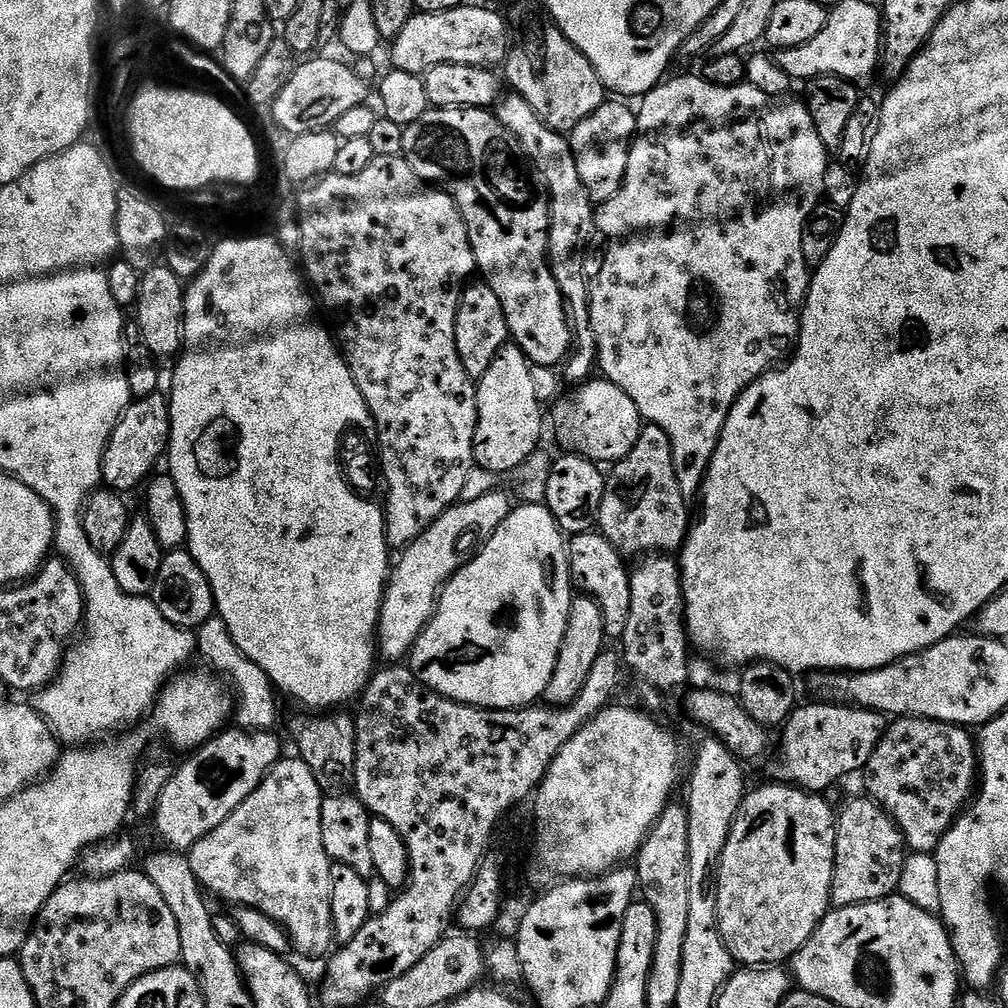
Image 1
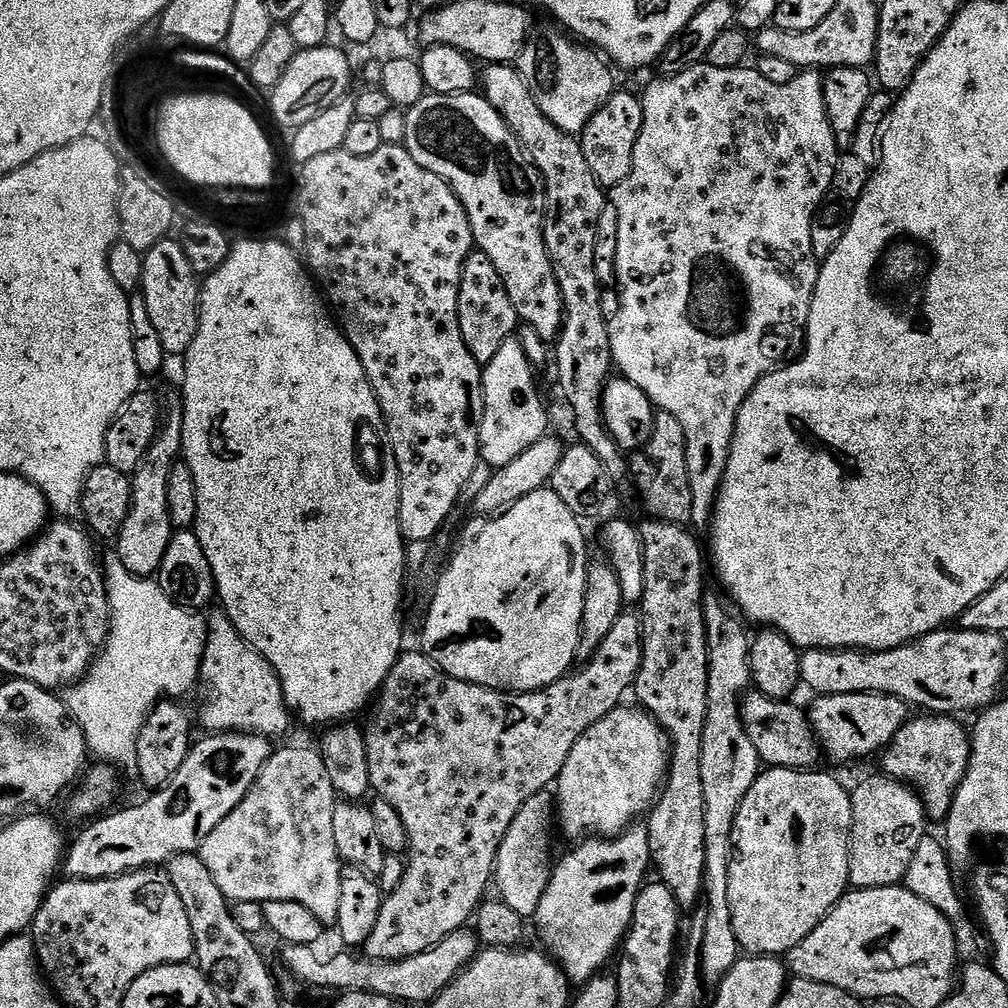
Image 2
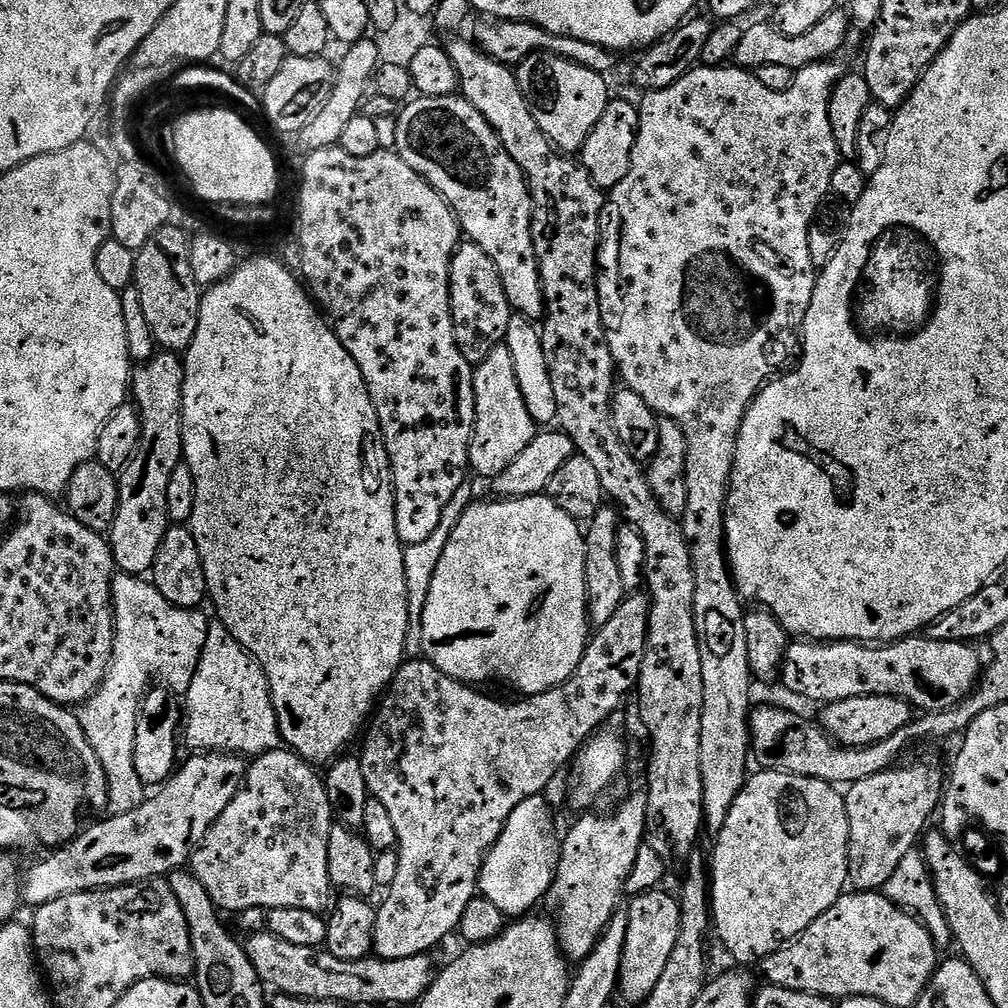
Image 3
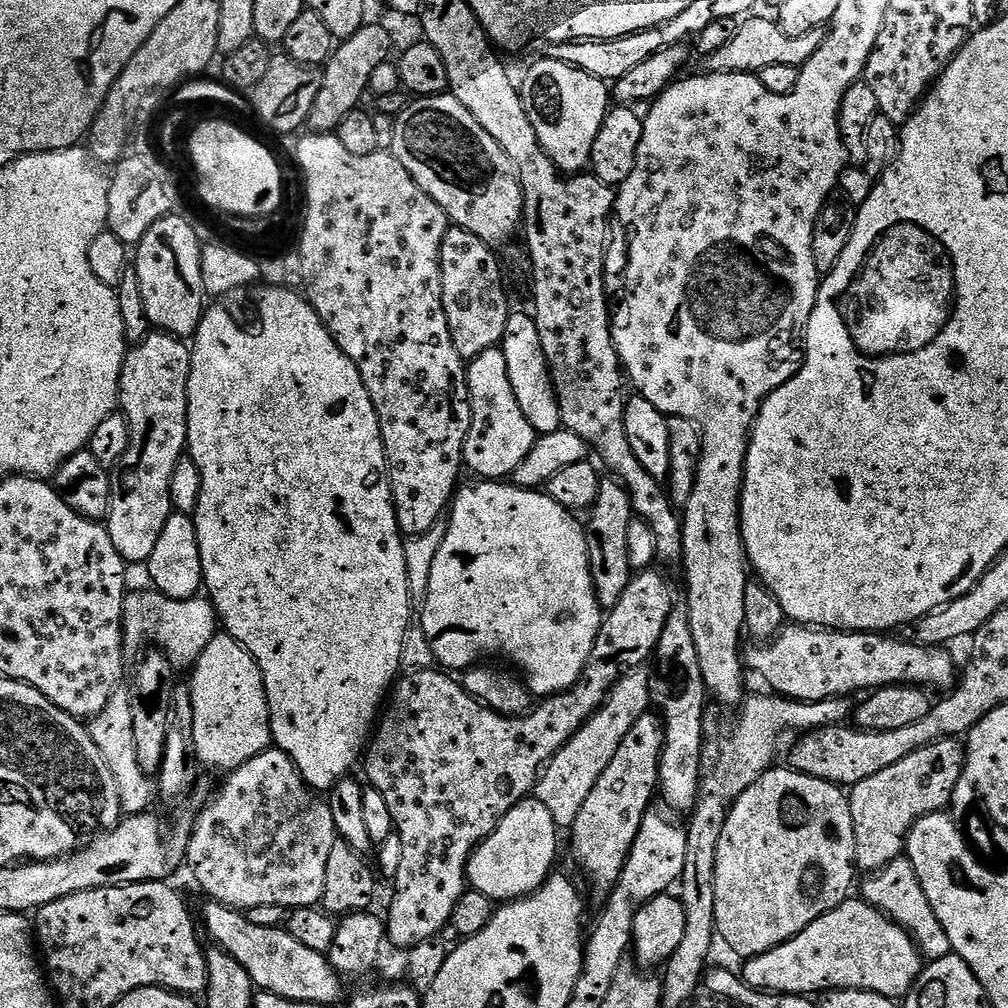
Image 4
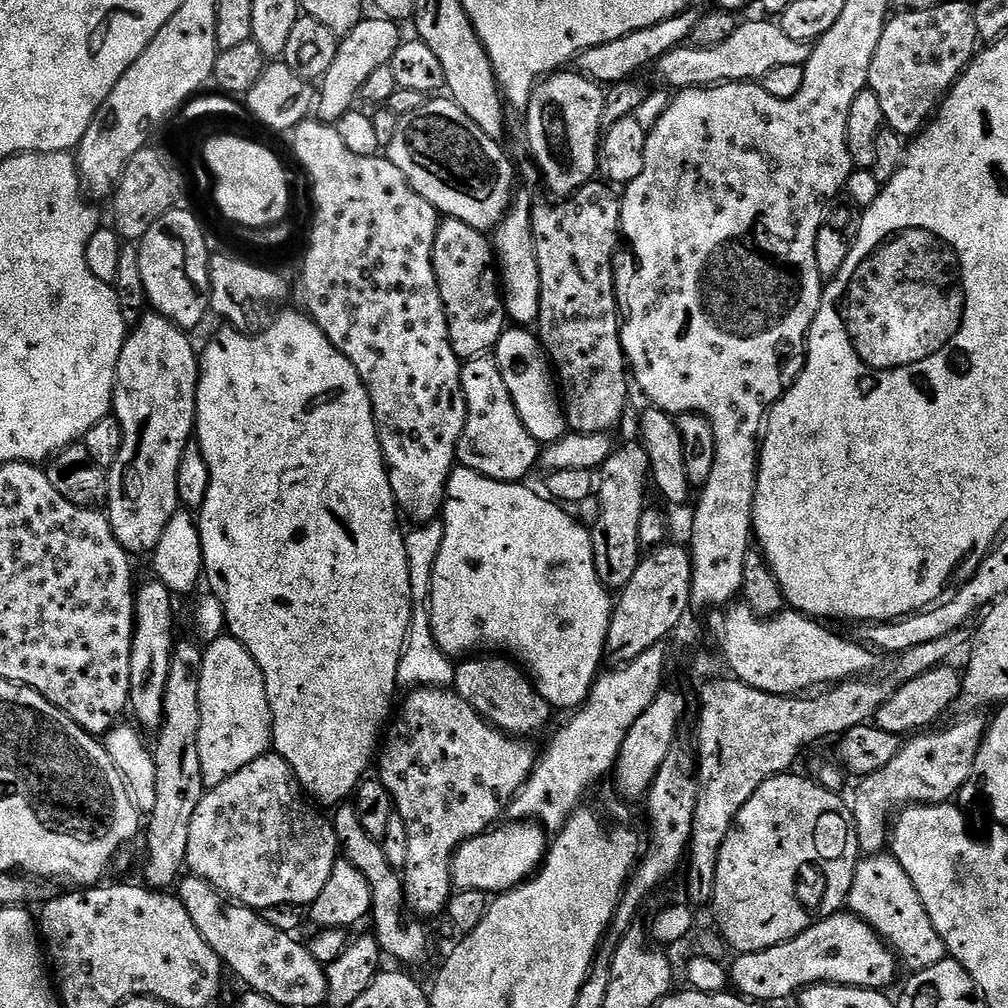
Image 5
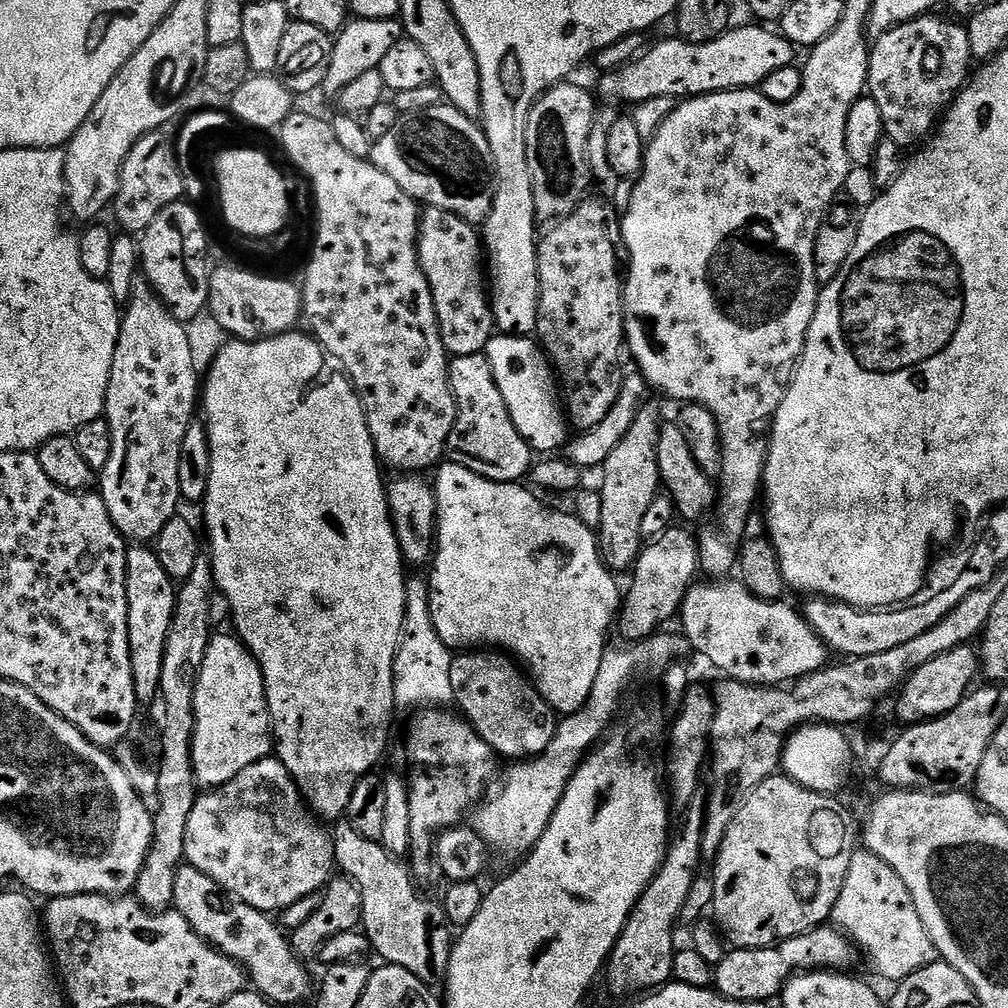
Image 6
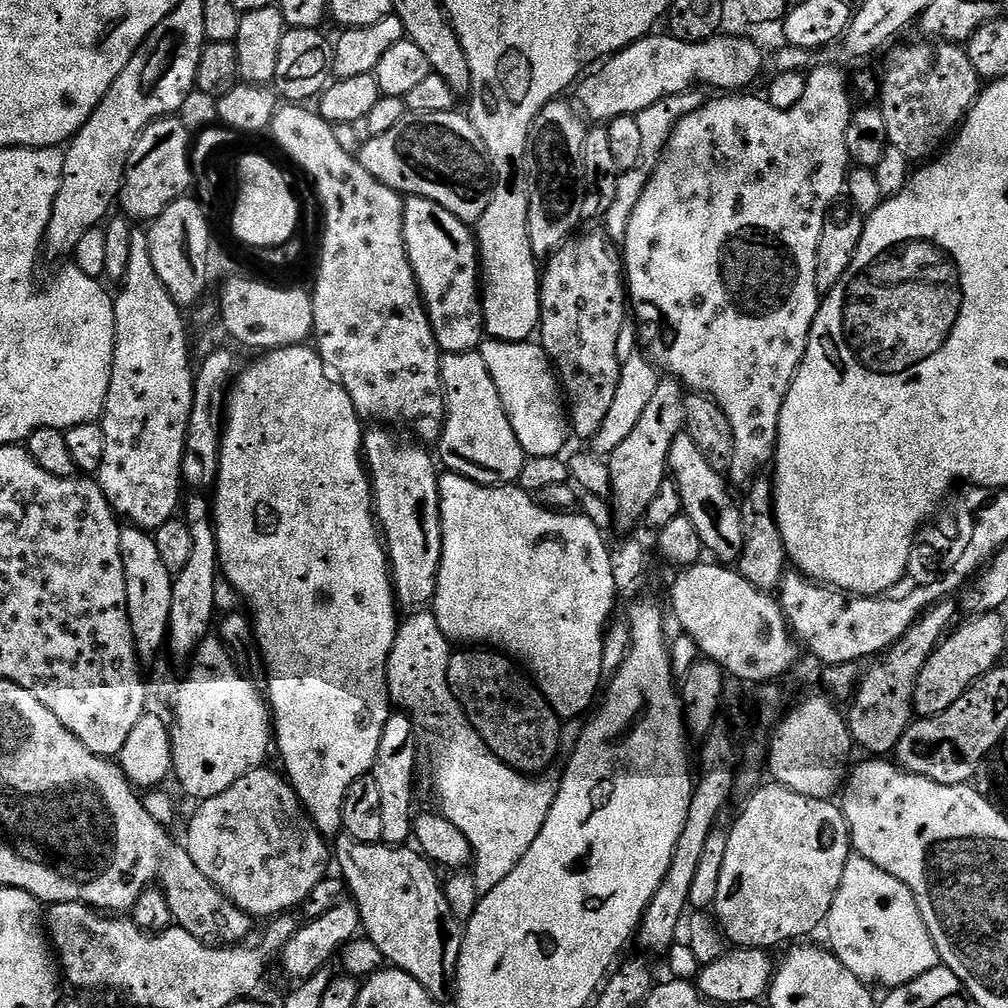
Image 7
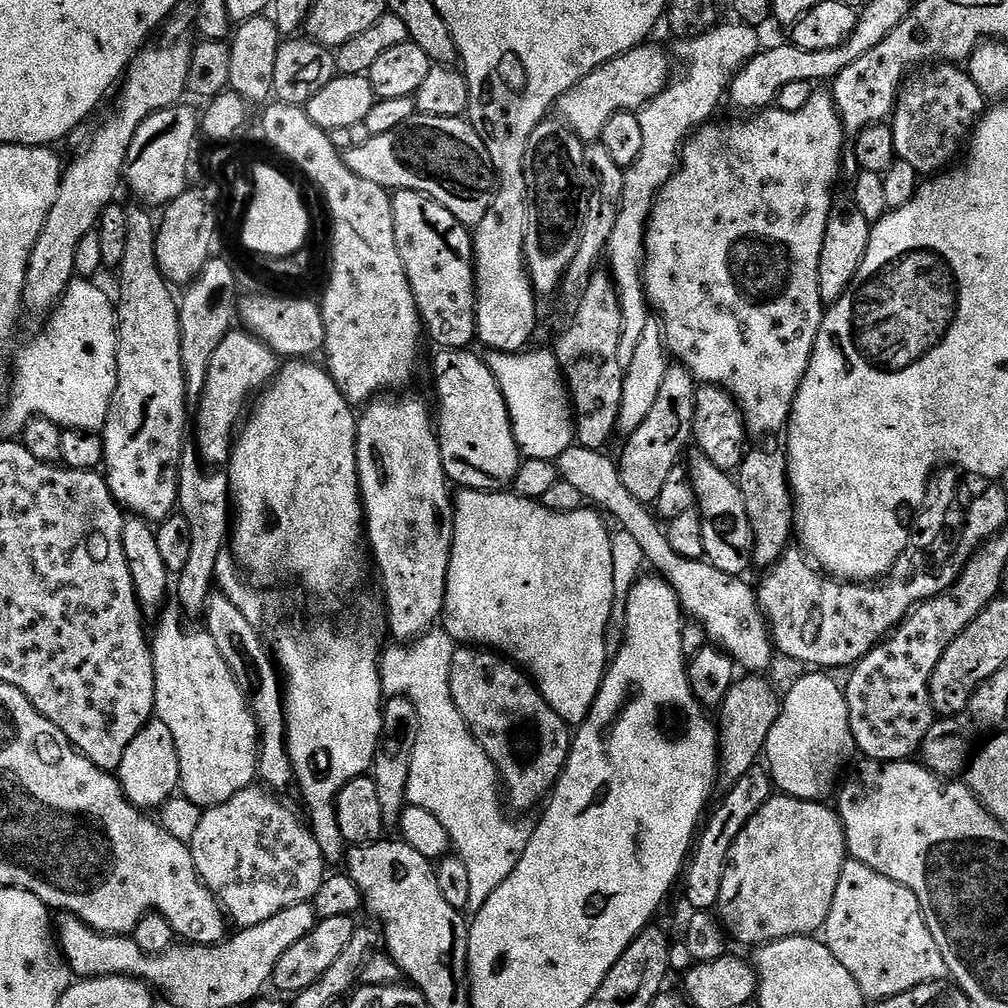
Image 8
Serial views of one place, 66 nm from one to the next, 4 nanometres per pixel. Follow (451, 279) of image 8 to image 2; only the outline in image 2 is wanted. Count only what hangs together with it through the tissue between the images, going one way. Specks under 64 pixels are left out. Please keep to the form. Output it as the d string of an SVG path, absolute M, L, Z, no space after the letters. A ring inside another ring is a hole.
M479 250L470 253L462 270L458 326L462 330L466 350L470 350L470 354L474 354L474 358L482 366L488 364L494 354L498 354L502 342L513 336L518 328L514 302L510 302L510 294L506 294L506 286L502 286L502 278L498 270L494 270L494 262L490 262L490 258L486 258L486 254Z

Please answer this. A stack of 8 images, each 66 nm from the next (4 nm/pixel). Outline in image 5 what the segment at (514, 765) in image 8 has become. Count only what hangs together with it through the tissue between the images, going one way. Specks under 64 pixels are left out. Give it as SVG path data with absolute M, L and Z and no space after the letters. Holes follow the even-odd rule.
M480 654L475 658L464 658L455 665L454 691L461 696L483 720L495 728L517 738L532 738L548 724L554 715L552 705L538 694L527 672L519 663L496 654Z

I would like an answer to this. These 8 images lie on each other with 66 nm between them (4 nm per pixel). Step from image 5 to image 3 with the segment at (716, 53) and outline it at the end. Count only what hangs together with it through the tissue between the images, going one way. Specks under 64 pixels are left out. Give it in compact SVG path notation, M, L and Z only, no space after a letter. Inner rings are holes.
M834 10L830 14L826 14L826 18L822 18L822 22L818 22L818 26L814 26L814 30L806 30L806 34L801 36L782 34L771 23L756 24L753 28L748 26L744 28L744 37L738 46L734 60L739 67L745 70L755 70L762 66L788 66L799 70L811 64L822 64L836 58L836 55L843 50L844 43L848 40L848 31L851 28L854 28L854 24L849 13L847 11L840 12L840 10Z

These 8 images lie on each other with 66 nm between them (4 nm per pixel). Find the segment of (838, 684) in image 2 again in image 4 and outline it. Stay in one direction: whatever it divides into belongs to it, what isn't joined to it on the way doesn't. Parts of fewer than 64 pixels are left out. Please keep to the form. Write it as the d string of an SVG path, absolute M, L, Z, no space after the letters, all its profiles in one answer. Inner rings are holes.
M795 622L789 623L781 630L780 635L775 639L761 643L759 646L752 646L756 648L747 649L746 652L746 664L749 669L752 668L769 684L773 693L779 694L790 700L802 700L805 702L811 702L813 700L834 700L837 698L851 697L851 692L860 692L863 688L867 690L875 690L877 688L887 688L889 684L902 684L905 686L915 686L925 690L933 690L932 688L944 688L943 690L951 690L956 687L958 683L958 668L956 672L956 664L952 661L952 656L943 647L927 648L924 644L917 644L915 642L909 642L907 644L904 640L888 640L892 638L881 638L876 634L869 634L866 632L837 632L835 630L829 630L827 628L813 628L807 624L797 624Z

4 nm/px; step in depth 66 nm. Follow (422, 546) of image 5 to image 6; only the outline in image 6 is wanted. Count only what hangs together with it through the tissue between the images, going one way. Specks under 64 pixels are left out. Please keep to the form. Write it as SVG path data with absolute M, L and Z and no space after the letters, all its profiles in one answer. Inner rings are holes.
M409 577L407 586L407 610L404 615L404 633L394 662L394 696L397 707L410 706L445 707L454 702L450 683L450 666L453 651L446 646L434 629L430 614L428 580Z

